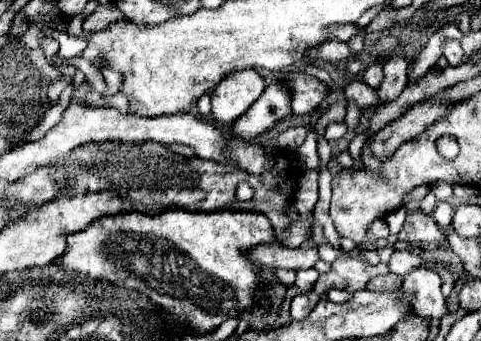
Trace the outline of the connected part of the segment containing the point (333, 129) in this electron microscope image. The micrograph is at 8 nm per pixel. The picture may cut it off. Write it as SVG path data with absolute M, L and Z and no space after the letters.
M332 122L330 123L324 132L324 138L327 140L337 140L345 135L347 132L347 125L342 122Z

